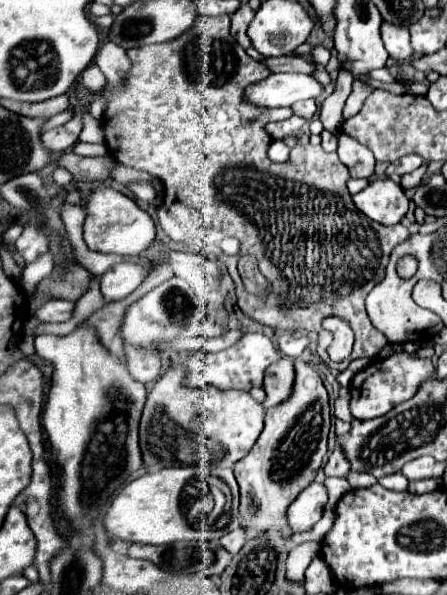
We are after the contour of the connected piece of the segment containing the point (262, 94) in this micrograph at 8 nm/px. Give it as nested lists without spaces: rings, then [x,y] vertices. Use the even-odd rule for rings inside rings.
[[[272,74],[270,78],[250,86],[246,90],[246,98],[254,104],[260,106],[292,106],[298,100],[308,100],[308,98],[318,98],[324,94],[324,86],[308,74]]]

